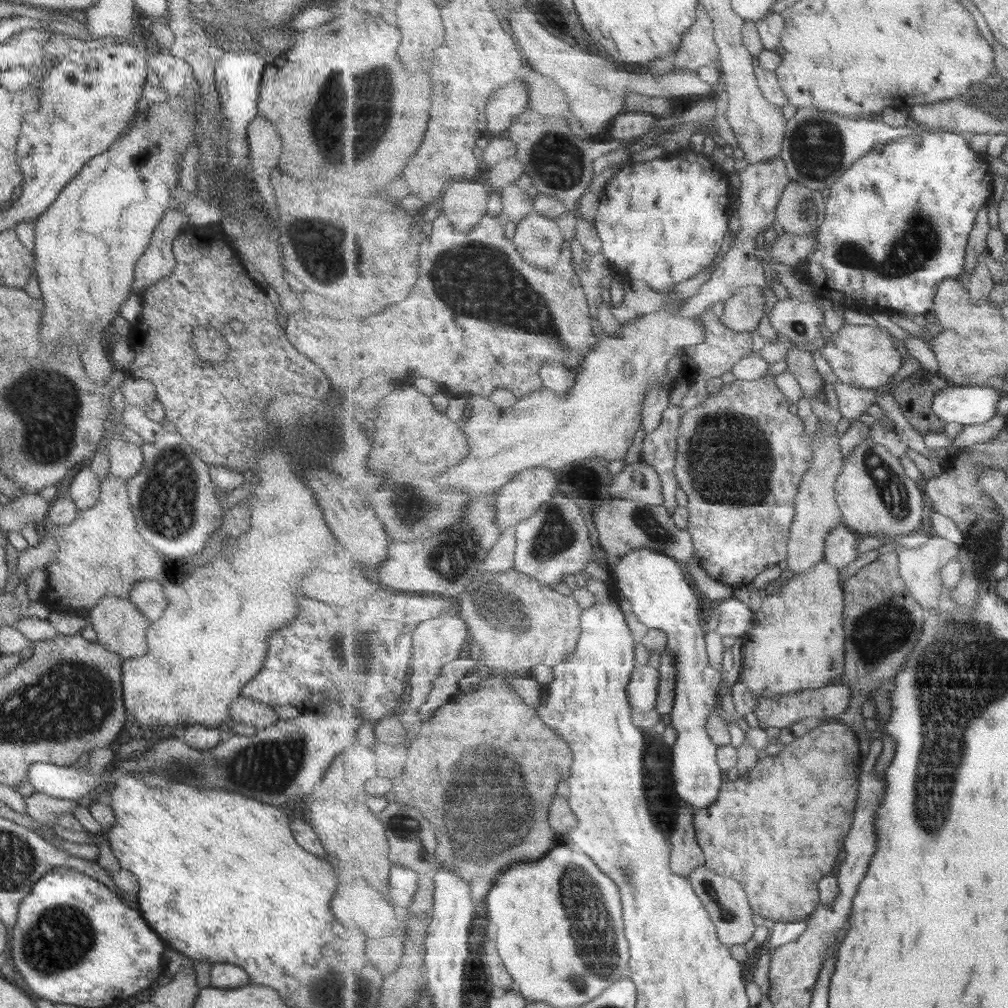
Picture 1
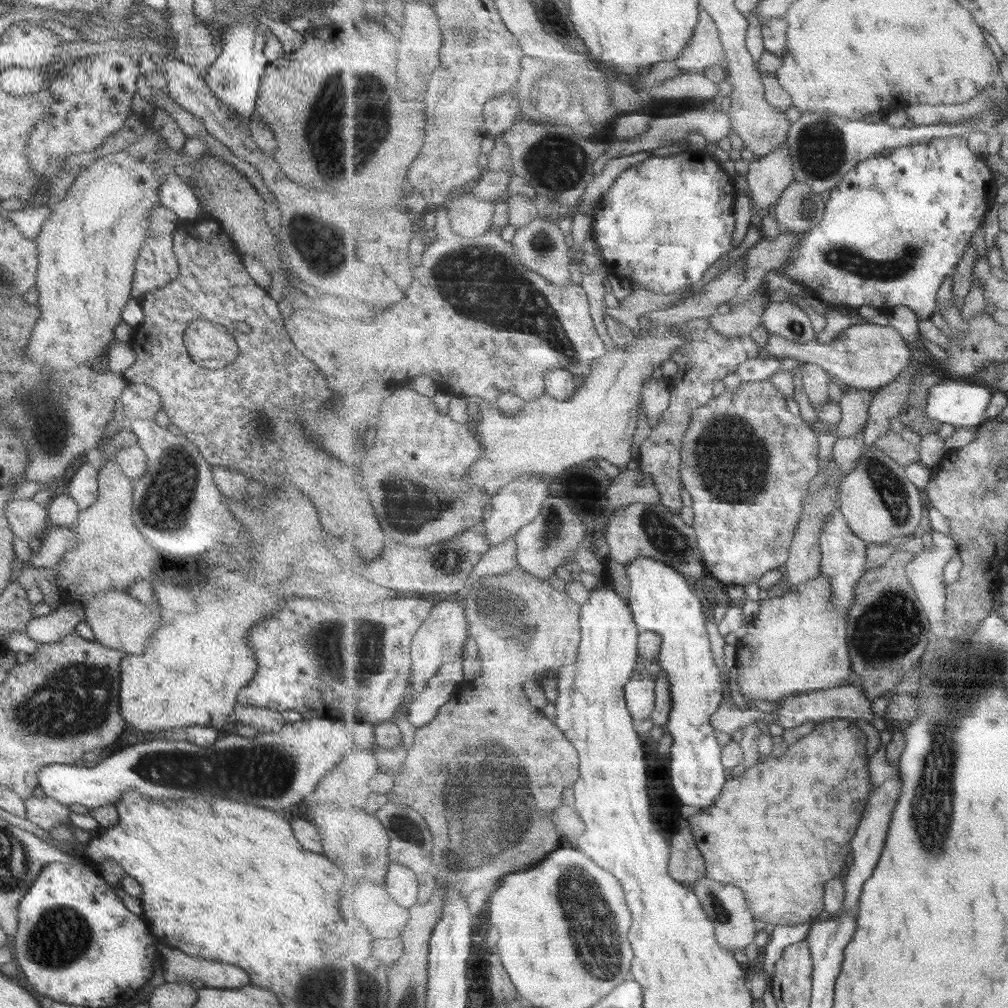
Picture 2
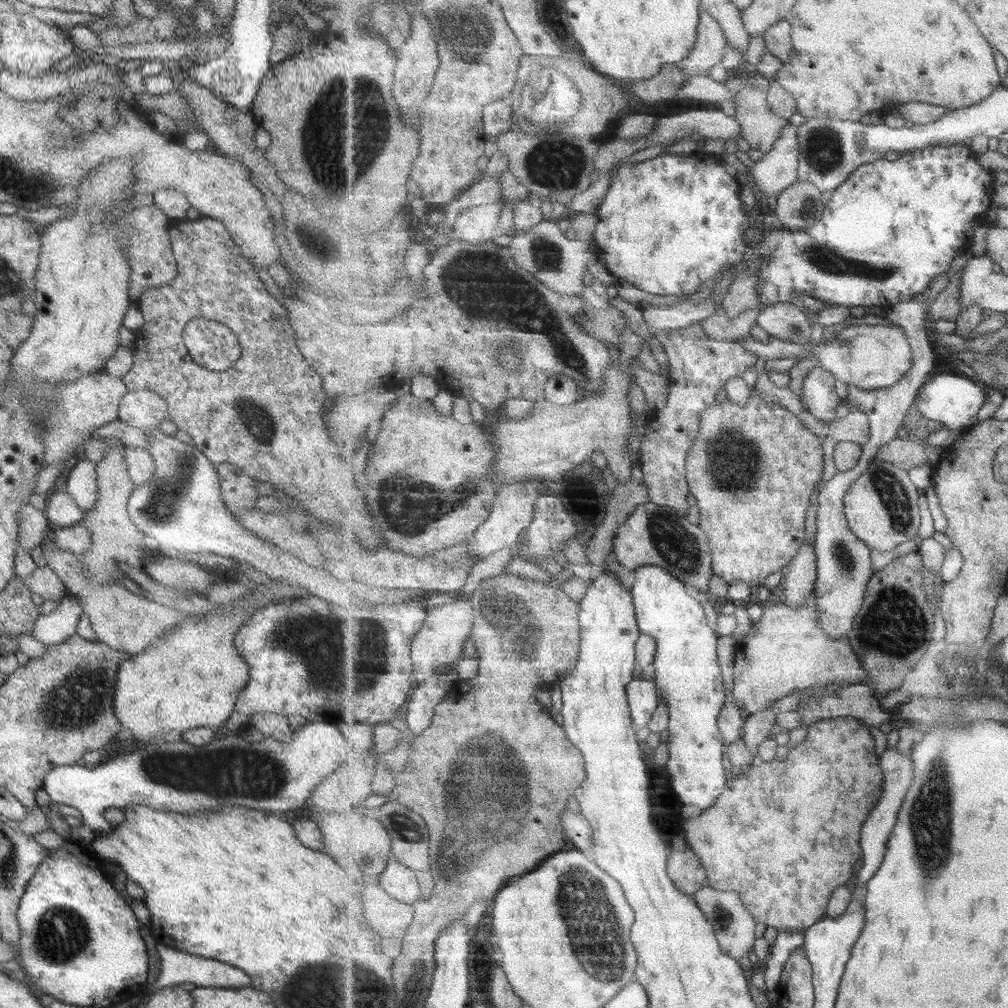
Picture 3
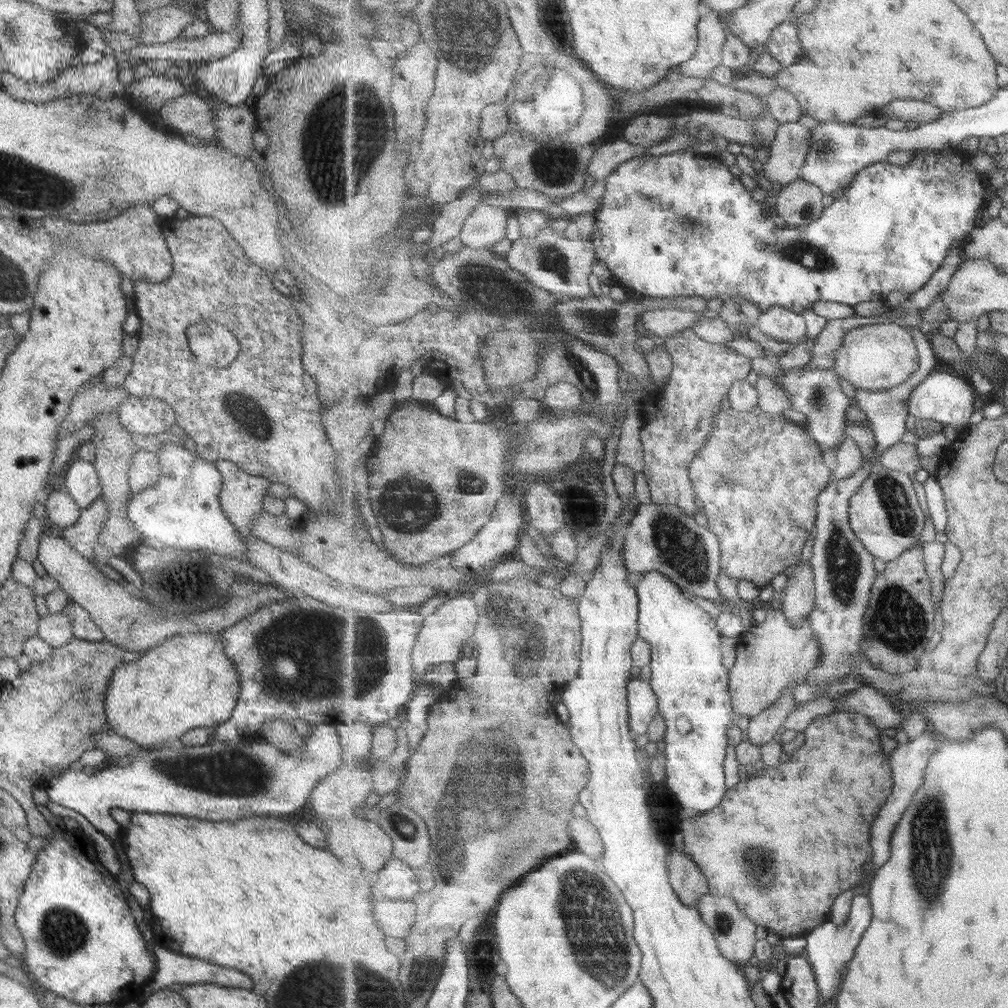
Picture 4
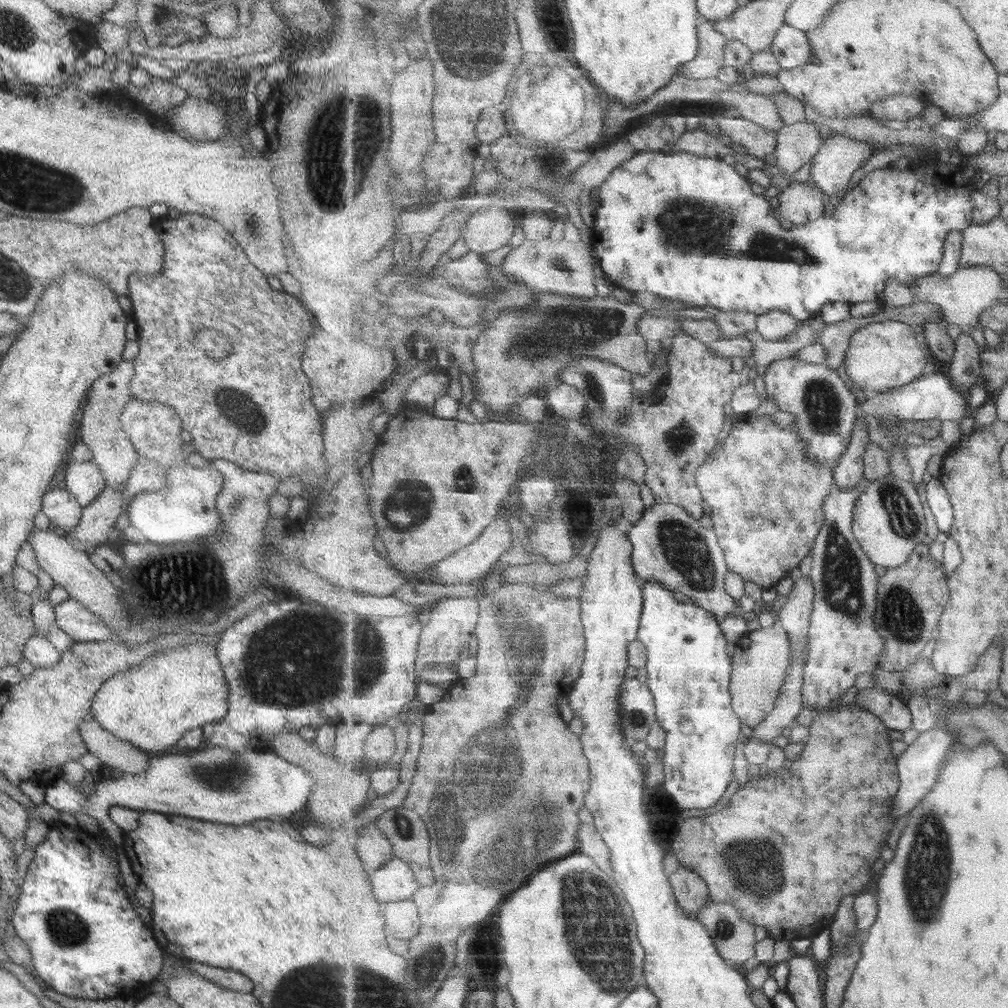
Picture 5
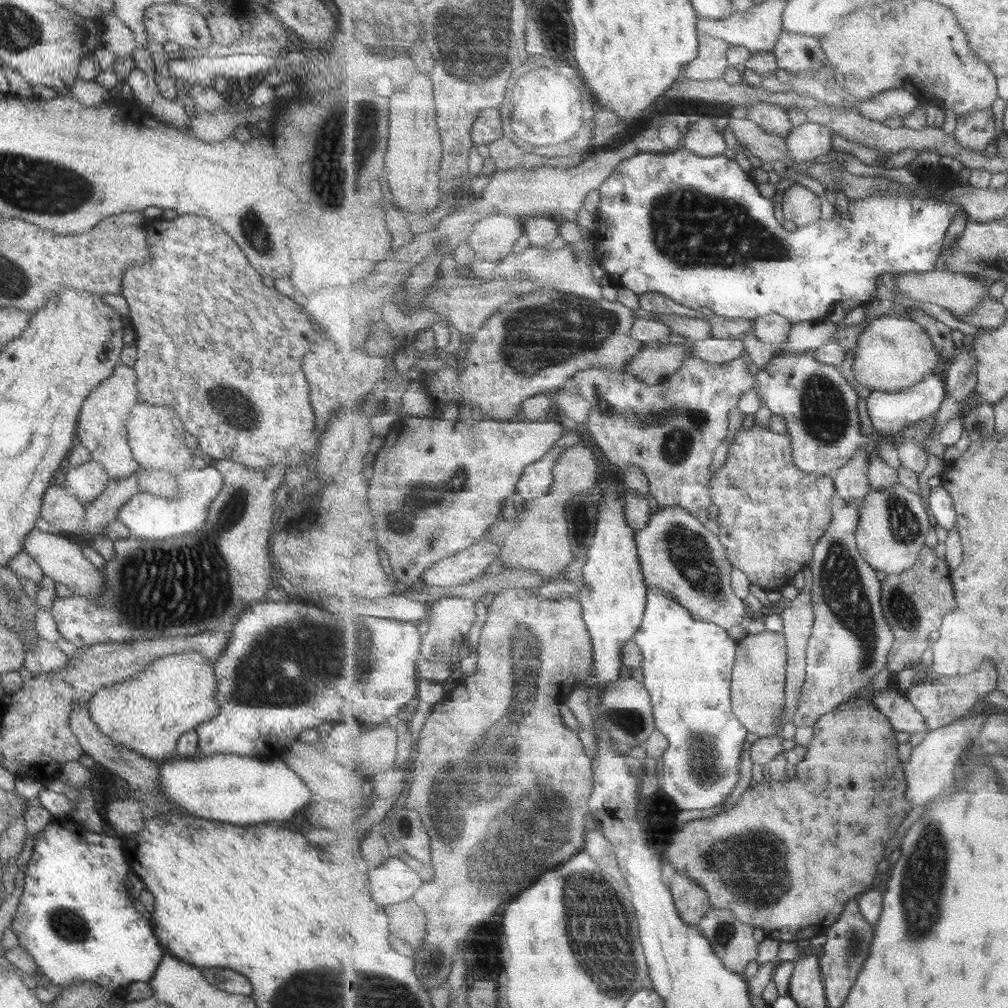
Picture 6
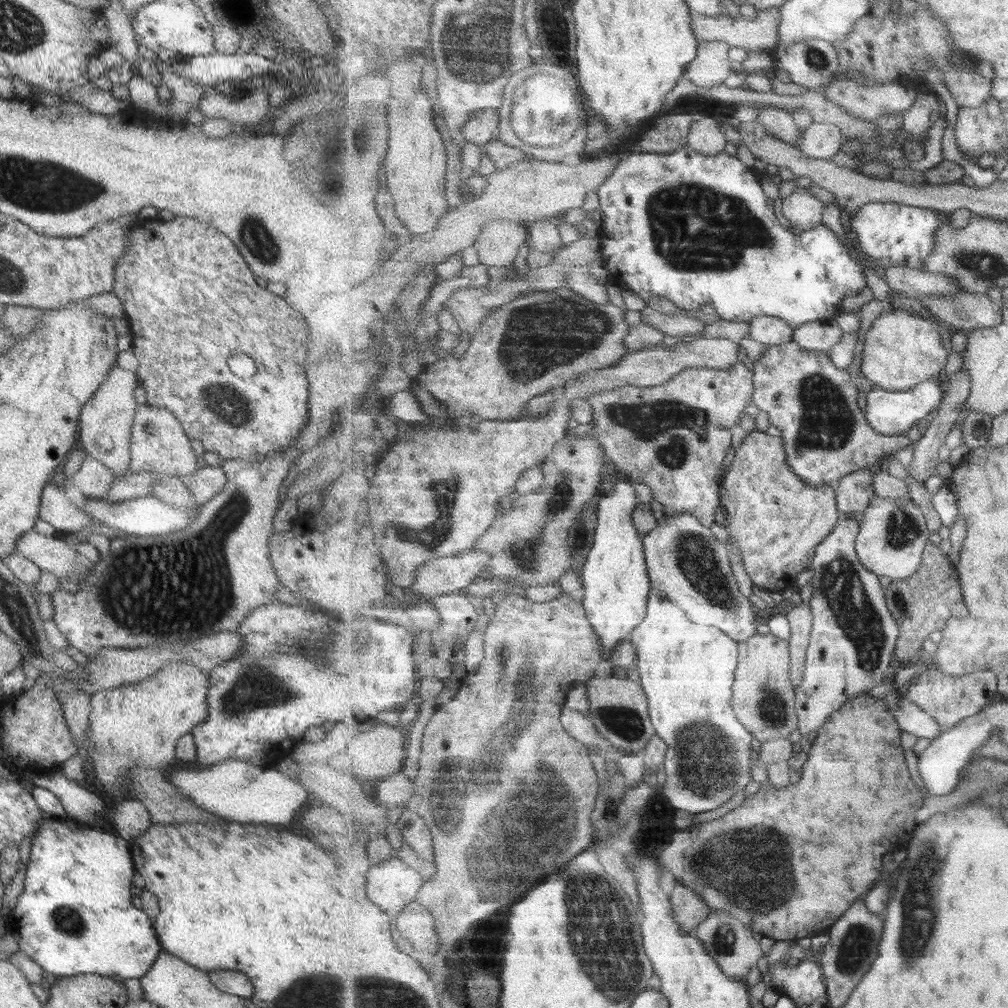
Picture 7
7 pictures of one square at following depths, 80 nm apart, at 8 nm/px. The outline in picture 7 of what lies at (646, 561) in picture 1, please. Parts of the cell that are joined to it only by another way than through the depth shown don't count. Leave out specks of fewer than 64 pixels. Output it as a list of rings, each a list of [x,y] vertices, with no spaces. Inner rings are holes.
[[[657,591],[650,593],[645,620],[629,640],[637,647],[637,670],[640,683],[648,694],[650,717],[656,734],[668,743],[663,764],[666,781],[665,796],[673,806],[687,812],[709,812],[727,804],[737,792],[747,789],[753,780],[751,766],[756,762],[751,749],[754,735],[738,719],[732,701],[734,682],[739,662],[737,641],[716,626],[700,625],[690,620],[687,613]]]

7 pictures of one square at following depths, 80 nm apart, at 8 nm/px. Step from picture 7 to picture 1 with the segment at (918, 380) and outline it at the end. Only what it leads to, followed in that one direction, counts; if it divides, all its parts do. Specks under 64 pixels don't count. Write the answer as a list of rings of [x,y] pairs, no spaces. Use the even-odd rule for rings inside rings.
[[[846,324],[837,334],[828,339],[821,349],[822,356],[841,382],[859,388],[879,388],[891,382],[901,370],[903,357],[899,354],[893,336],[884,327]]]

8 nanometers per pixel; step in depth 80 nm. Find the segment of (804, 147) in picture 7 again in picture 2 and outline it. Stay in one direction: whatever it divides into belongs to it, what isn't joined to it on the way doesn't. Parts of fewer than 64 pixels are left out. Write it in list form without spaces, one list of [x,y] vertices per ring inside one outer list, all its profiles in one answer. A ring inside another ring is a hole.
[[[785,142],[764,157],[750,162],[746,175],[748,183],[751,225],[767,216],[769,208],[779,202],[783,191],[795,181],[793,159]]]

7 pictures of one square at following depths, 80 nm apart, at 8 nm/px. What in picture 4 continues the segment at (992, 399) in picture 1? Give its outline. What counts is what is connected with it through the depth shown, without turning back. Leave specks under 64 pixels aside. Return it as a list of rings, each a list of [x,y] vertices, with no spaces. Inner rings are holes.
[[[936,370],[931,373],[921,384],[918,384],[910,396],[908,405],[911,417],[919,421],[938,421],[943,425],[950,425],[959,431],[963,426],[969,424],[973,412],[979,408],[983,402],[975,393],[971,382],[963,376],[958,378],[947,372]]]

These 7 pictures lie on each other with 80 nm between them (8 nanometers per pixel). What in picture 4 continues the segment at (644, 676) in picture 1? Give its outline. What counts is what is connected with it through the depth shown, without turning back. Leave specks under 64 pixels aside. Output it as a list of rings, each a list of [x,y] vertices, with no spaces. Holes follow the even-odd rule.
[[[633,678],[628,684],[630,727],[636,735],[648,734],[651,722],[659,713],[658,696],[648,680]]]

